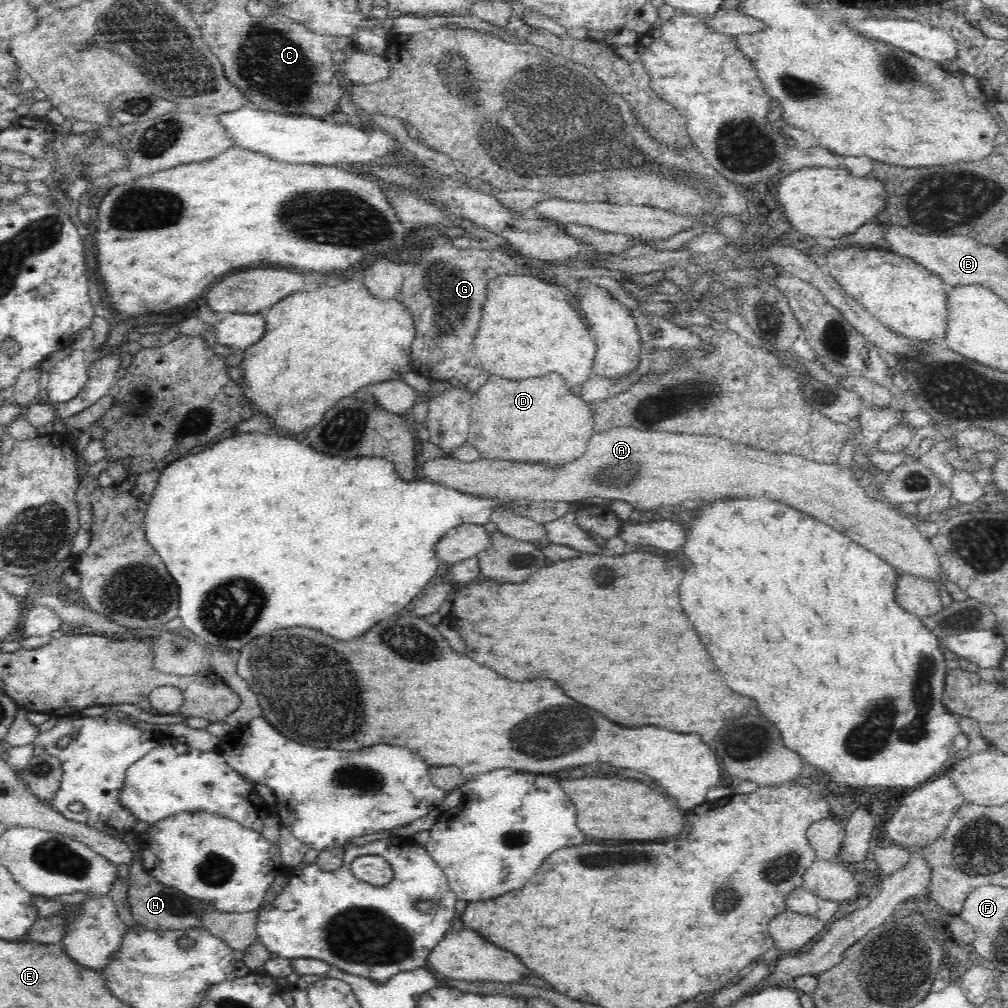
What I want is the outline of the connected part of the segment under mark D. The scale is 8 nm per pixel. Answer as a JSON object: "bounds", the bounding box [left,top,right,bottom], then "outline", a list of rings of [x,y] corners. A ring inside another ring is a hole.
{"bounds":[467,372,594,466],"outline":[[[558,372],[525,379],[507,379],[490,375],[471,402],[471,427],[467,442],[475,446],[482,459],[502,459],[514,462],[541,462],[549,466],[568,464],[582,456],[592,438],[594,421],[592,408],[581,396],[570,392],[566,380]]]}

